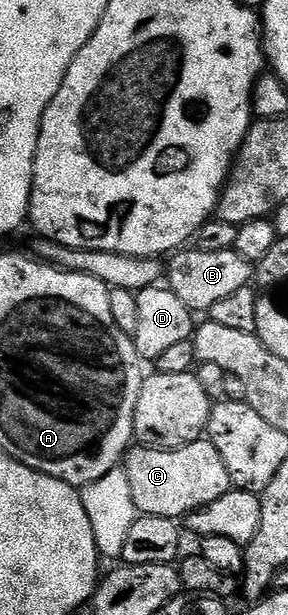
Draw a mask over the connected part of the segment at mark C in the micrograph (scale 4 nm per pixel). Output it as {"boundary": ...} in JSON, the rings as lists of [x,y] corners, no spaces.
{"boundary":[[[207,440],[175,448],[136,444],[124,455],[122,468],[126,472],[126,480],[130,480],[130,492],[134,495],[137,511],[150,516],[180,520],[233,489],[230,472],[226,472],[226,464],[222,464],[218,448]]]}

